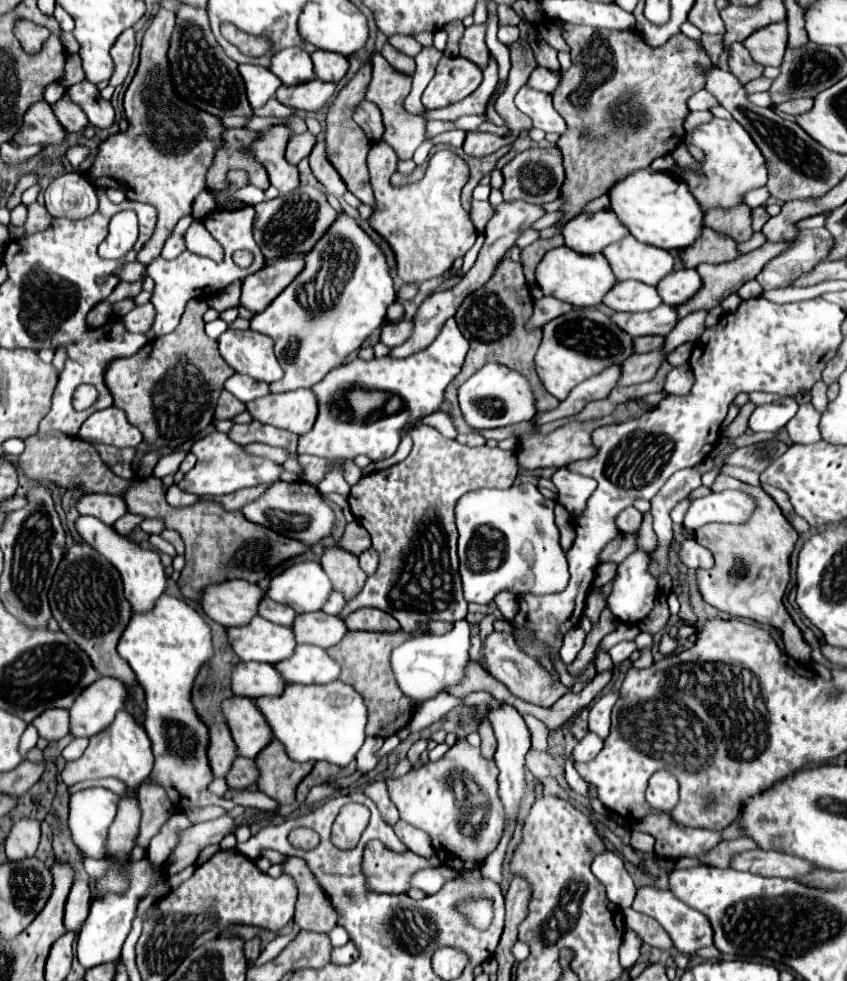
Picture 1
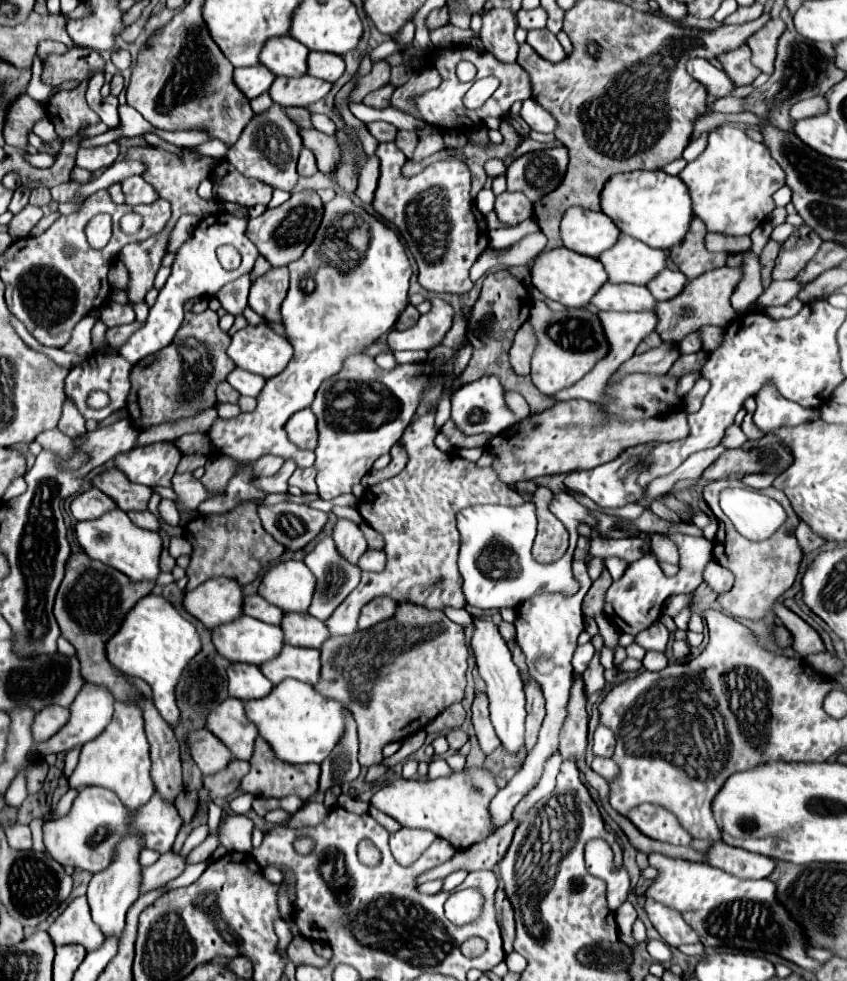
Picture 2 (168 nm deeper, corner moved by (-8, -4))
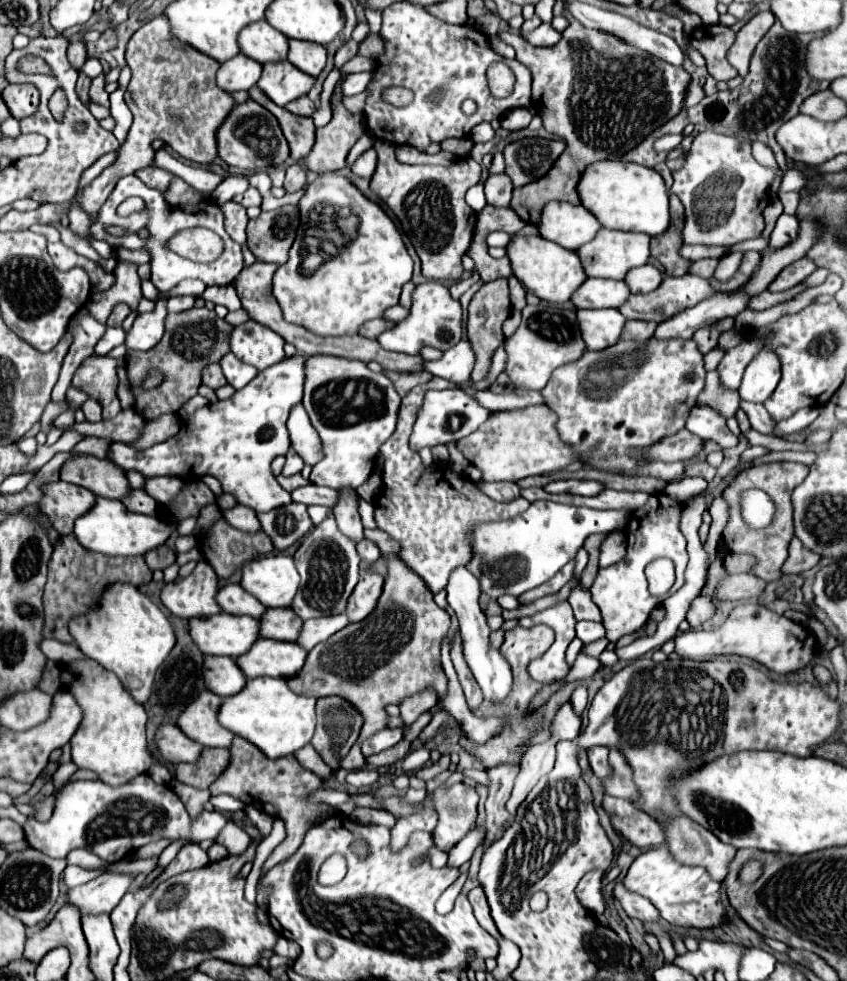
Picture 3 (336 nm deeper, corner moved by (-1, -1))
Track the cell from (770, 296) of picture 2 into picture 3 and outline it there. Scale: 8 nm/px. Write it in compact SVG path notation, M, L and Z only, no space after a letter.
M717 292L713 298L699 302L697 306L683 310L677 318L661 322L655 330L655 338L691 338L699 328L715 324L727 316L737 316L747 308L751 296Z

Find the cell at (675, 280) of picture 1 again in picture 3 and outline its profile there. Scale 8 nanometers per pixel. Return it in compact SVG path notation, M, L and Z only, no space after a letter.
M645 264L645 266L637 266L633 270L629 270L629 274L625 276L625 284L629 286L629 290L633 294L639 294L639 292L649 292L649 290L655 290L663 280L663 274L651 266L651 264Z

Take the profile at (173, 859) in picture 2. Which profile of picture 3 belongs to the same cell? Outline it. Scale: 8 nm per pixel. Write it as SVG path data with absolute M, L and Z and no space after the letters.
M101 874L87 884L77 888L69 888L65 902L75 906L81 916L97 916L111 914L111 910L119 904L123 894L133 886L133 874Z

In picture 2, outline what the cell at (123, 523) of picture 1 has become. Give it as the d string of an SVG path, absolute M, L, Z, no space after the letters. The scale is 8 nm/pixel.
M144 511L144 513L128 513L128 517L130 517L130 521L134 523L134 525L140 525L142 529L152 529L152 531L158 531L160 527L158 527L158 519L150 513L150 511Z

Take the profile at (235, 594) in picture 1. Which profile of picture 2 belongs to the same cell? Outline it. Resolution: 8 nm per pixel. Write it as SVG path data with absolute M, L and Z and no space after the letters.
M210 579L184 595L184 607L206 627L214 629L244 615L244 591L236 581Z

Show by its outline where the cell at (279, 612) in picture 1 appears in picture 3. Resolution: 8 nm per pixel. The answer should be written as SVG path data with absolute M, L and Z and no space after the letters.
M225 584L217 592L217 604L227 614L245 614L251 618L259 618L265 612L265 606L245 592L239 584Z

